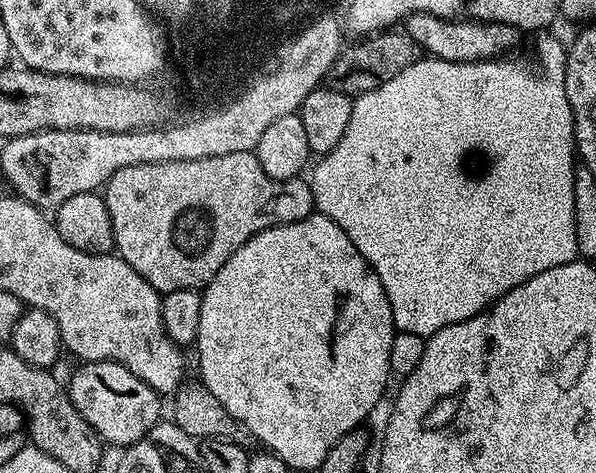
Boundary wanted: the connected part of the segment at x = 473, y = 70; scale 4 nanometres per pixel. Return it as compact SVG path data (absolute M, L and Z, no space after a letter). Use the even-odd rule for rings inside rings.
M544 33L537 38L541 39L536 43L536 60L533 63L527 63L524 59L512 59L516 57L501 57L486 61L474 61L473 63L451 63L441 59L421 57L417 63L410 65L410 69L402 69L402 73L398 73L398 77L390 77L390 81L386 81L378 89L370 89L370 93L362 93L353 98L350 125L346 129L342 141L338 141L338 145L334 145L334 149L330 149L330 153L319 156L317 163L320 164L316 168L314 168L315 166L311 168L313 171L312 175L310 174L310 182L315 210L328 219L334 220L342 229L342 233L346 233L346 237L350 237L350 241L354 241L354 249L358 249L358 253L362 253L362 257L366 257L368 264L376 270L382 281L382 289L386 289L388 294L390 309L392 310L392 323L397 331L418 333L425 337L438 333L438 329L446 329L446 325L454 325L458 321L466 321L470 317L481 315L497 299L501 299L506 293L510 293L510 289L530 281L530 277L534 277L538 273L546 273L546 269L554 269L554 265L566 265L577 258L578 252L574 237L574 177L578 166L578 152L576 150L576 122L572 116L570 101L566 97L566 85L564 84L566 81L564 70L566 69L568 53L563 42L560 44L554 36L548 34L552 33Z

